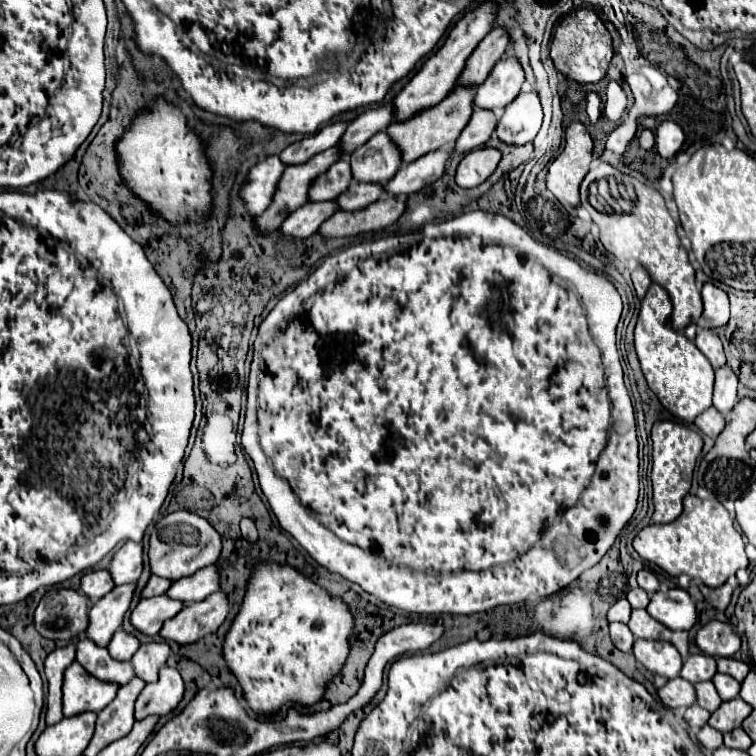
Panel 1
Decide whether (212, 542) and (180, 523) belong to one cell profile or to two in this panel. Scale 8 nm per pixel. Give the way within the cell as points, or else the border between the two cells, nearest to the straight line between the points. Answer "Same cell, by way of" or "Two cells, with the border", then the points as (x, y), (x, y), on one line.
Same cell, by way of (214, 536), (194, 522)

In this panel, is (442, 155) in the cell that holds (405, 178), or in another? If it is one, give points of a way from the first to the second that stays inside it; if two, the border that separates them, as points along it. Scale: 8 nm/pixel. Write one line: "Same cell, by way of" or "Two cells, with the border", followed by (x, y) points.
Same cell, by way of (423, 170)

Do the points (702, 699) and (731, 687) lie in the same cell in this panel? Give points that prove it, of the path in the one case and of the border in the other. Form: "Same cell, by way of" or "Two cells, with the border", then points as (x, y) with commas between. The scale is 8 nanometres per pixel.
Two cells, with the border (712, 680), (712, 683), (714, 683), (714, 685), (716, 686), (718, 695), (720, 695), (723, 702)

